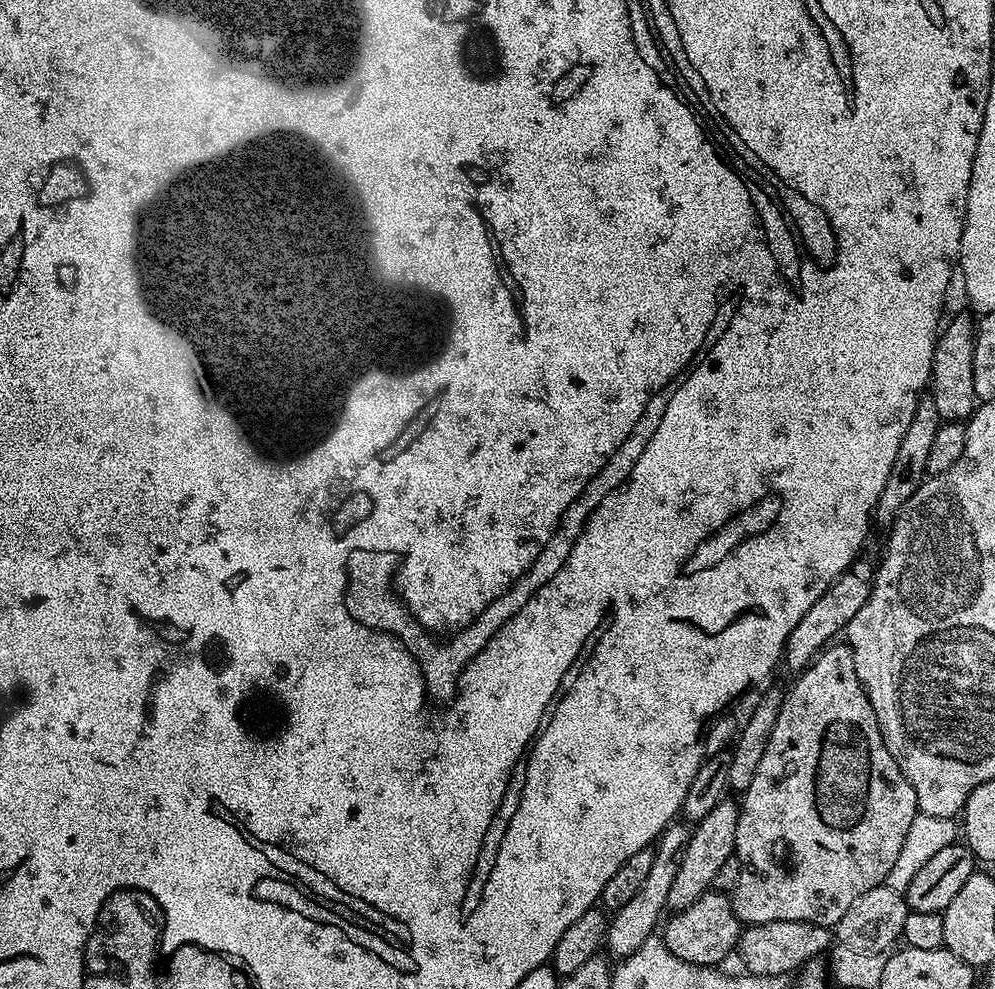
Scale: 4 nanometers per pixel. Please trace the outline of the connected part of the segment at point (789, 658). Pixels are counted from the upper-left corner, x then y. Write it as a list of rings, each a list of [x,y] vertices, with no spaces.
[[[857,558],[850,565],[840,578],[833,582],[828,589],[810,606],[806,614],[802,614],[802,622],[790,630],[790,638],[784,643],[784,654],[782,657],[783,667],[788,667],[792,674],[799,674],[820,655],[822,649],[829,642],[835,641],[836,636],[847,629],[850,618],[866,606],[866,598],[870,598],[872,593],[872,581],[874,579],[874,564],[865,558]]]

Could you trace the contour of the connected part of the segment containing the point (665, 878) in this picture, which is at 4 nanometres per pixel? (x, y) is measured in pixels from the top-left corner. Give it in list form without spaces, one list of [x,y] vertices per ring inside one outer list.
[[[673,822],[664,829],[660,839],[655,841],[654,863],[650,869],[650,875],[645,878],[638,894],[634,894],[634,898],[630,902],[626,902],[626,906],[622,906],[622,910],[611,913],[606,937],[606,952],[609,957],[623,958],[634,954],[634,950],[638,950],[638,946],[642,946],[642,942],[646,942],[655,933],[652,931],[655,930],[656,923],[658,923],[658,928],[668,908],[670,885],[674,882],[674,877],[678,875],[682,854],[686,854],[686,846],[691,837],[692,828],[687,823]]]

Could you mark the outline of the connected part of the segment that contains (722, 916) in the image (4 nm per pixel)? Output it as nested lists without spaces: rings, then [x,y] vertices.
[[[710,890],[702,894],[702,898],[694,902],[694,906],[686,906],[686,910],[681,912],[672,912],[667,920],[662,933],[664,945],[668,947],[670,954],[674,954],[674,958],[682,958],[682,962],[720,966],[731,952],[733,955],[737,951],[742,925],[734,914],[731,899],[723,892]]]

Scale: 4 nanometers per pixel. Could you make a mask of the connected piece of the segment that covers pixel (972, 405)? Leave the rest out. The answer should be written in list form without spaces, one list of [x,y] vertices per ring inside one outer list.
[[[956,316],[949,324],[947,321],[936,341],[934,358],[932,359],[930,395],[941,421],[944,422],[967,421],[978,407],[978,401],[974,394],[974,338],[976,337],[976,325],[973,317],[968,316]]]

